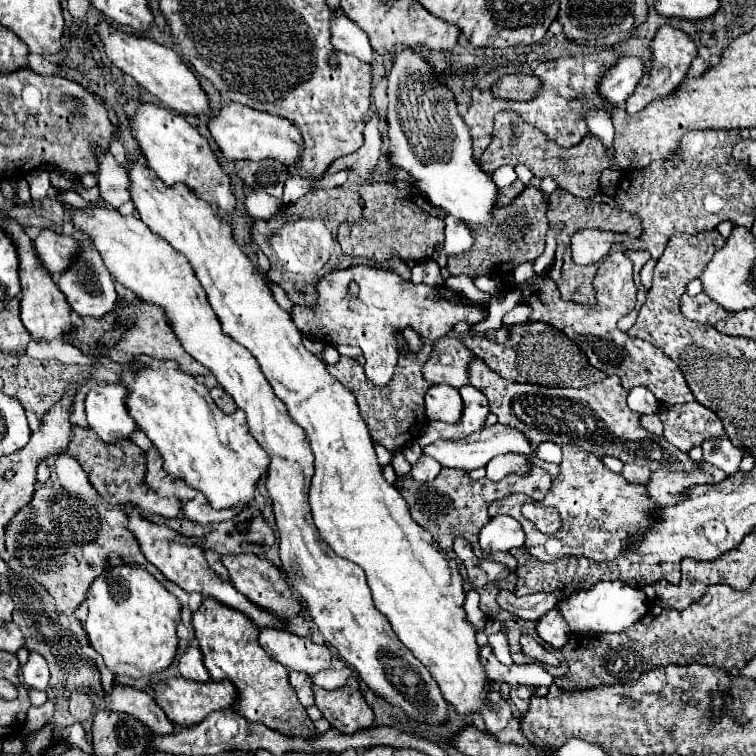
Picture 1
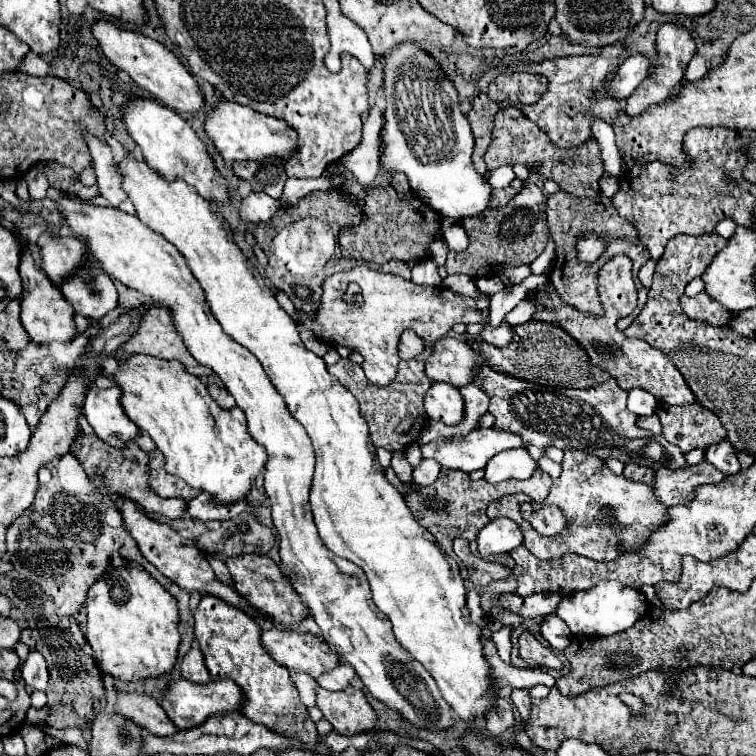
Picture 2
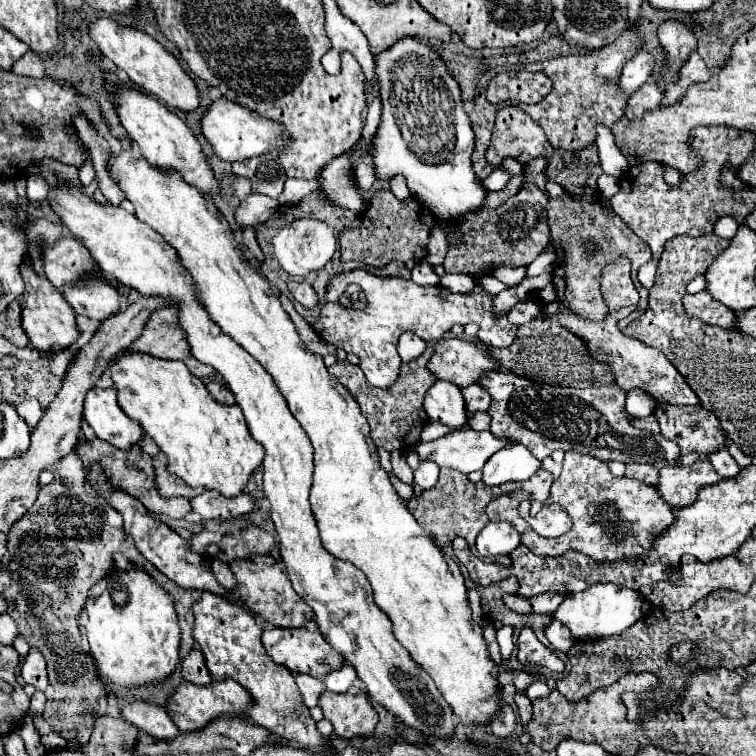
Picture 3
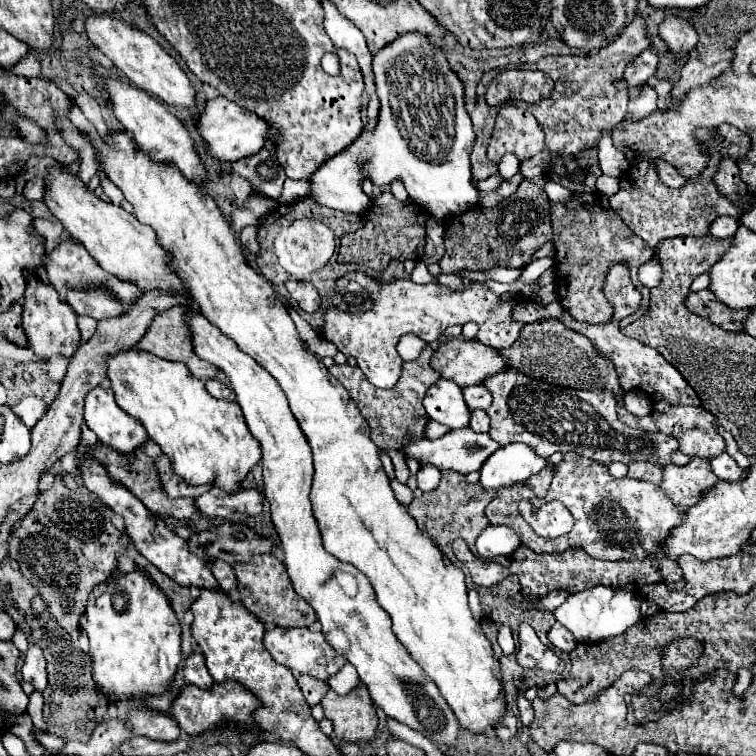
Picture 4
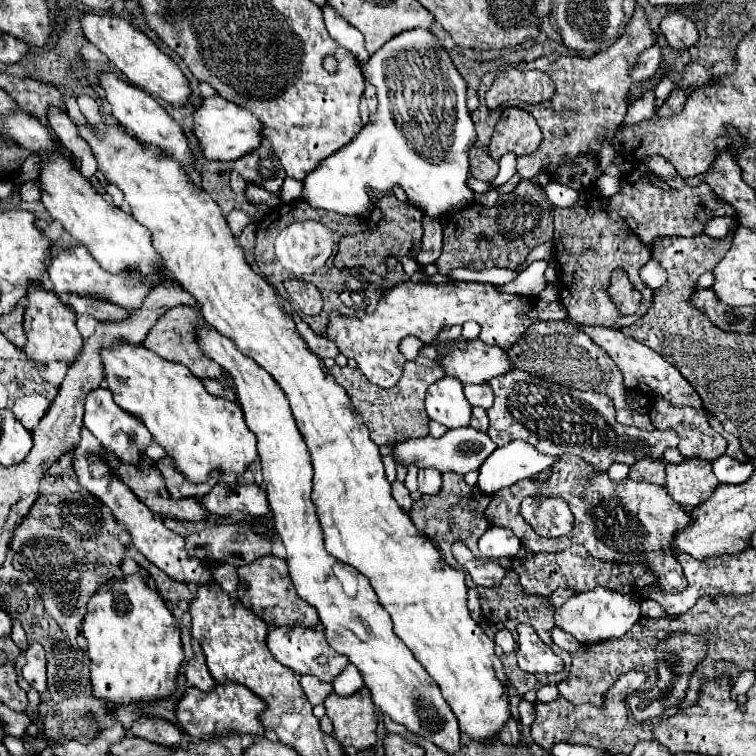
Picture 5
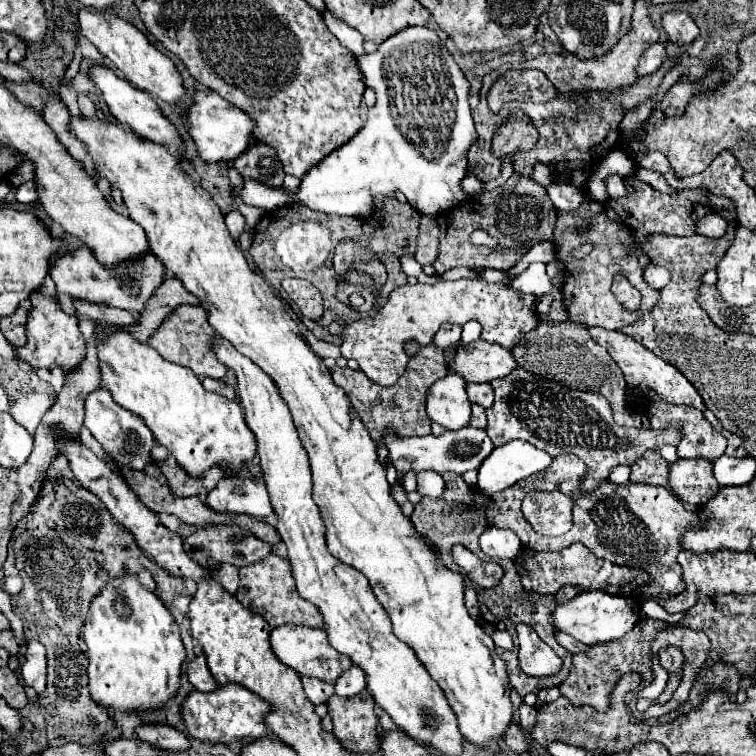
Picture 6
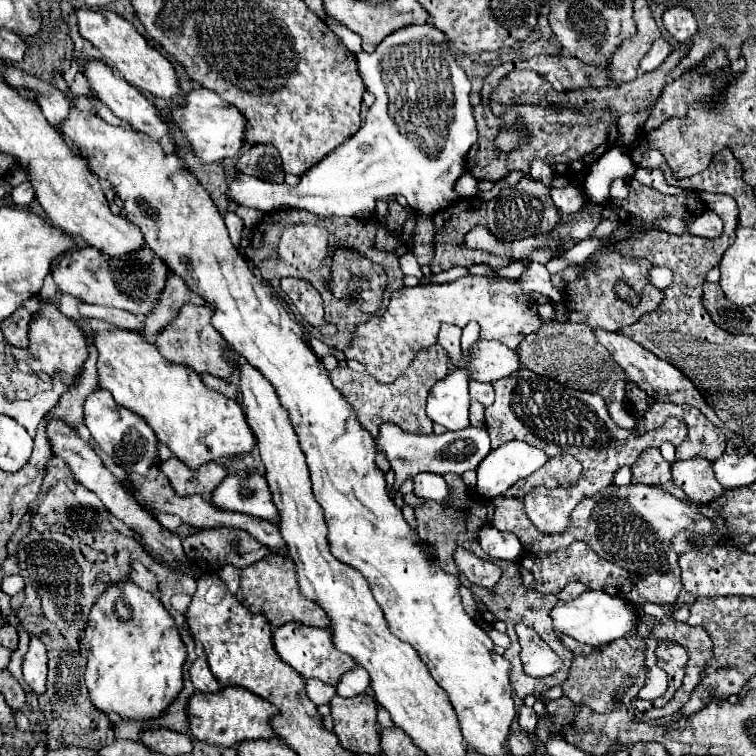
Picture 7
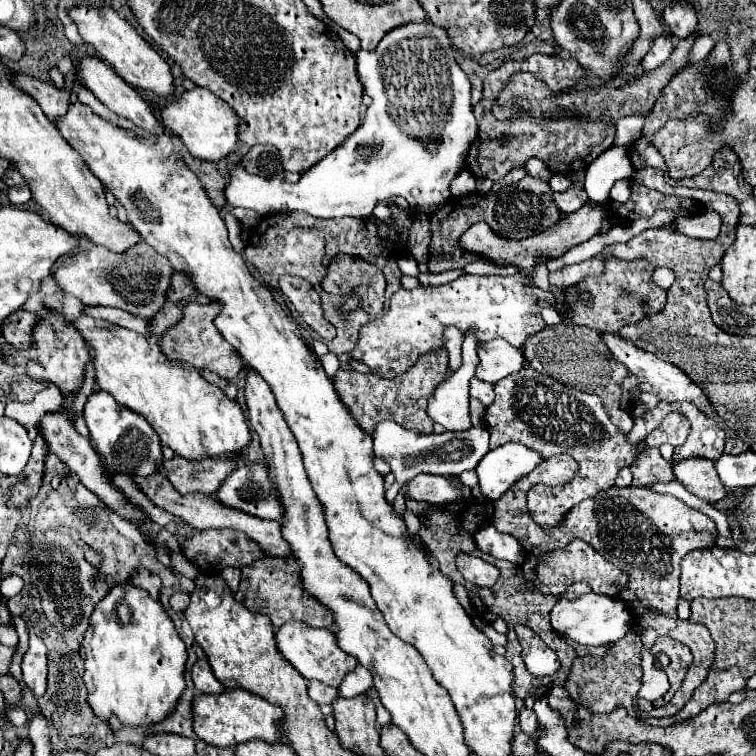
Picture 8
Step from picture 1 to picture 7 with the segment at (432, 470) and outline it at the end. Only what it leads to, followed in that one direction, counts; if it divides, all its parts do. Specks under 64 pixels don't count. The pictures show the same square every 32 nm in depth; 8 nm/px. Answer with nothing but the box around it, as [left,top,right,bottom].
[412,472,450,502]

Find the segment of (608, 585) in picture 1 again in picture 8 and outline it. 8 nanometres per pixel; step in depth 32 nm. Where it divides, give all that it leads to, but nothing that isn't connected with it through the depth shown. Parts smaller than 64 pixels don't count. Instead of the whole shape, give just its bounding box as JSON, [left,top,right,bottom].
[550,592,632,646]

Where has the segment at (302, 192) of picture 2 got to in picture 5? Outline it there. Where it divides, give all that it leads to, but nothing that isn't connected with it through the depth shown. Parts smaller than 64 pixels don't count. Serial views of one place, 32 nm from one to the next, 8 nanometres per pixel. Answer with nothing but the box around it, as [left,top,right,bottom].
[282,178,302,198]

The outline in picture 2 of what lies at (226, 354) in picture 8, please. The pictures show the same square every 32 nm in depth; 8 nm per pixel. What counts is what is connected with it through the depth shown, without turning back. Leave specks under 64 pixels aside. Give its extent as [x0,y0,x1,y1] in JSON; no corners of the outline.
[116,306,214,378]

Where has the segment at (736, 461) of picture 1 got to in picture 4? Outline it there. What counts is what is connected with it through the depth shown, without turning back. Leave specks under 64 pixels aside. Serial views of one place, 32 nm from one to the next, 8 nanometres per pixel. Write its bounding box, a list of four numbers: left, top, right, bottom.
[710,452,750,482]

